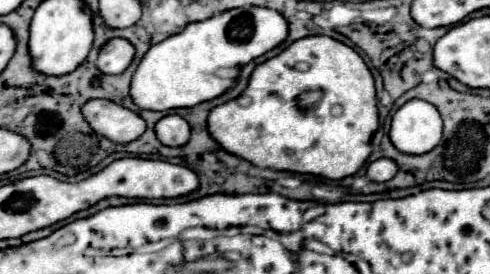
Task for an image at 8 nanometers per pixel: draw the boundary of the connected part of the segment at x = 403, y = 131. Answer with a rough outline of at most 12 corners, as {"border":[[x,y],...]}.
{"border":[[426,100],[392,116],[390,140],[426,154],[442,138],[442,118]]}

